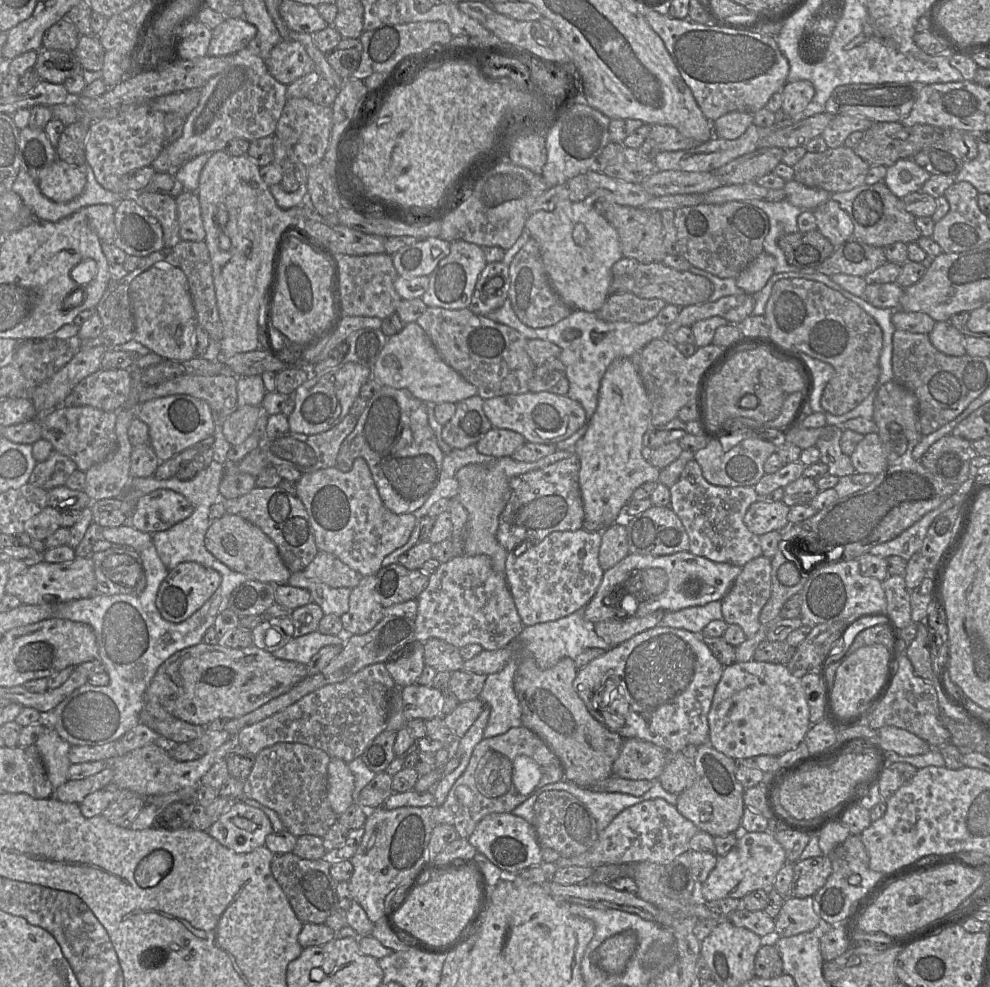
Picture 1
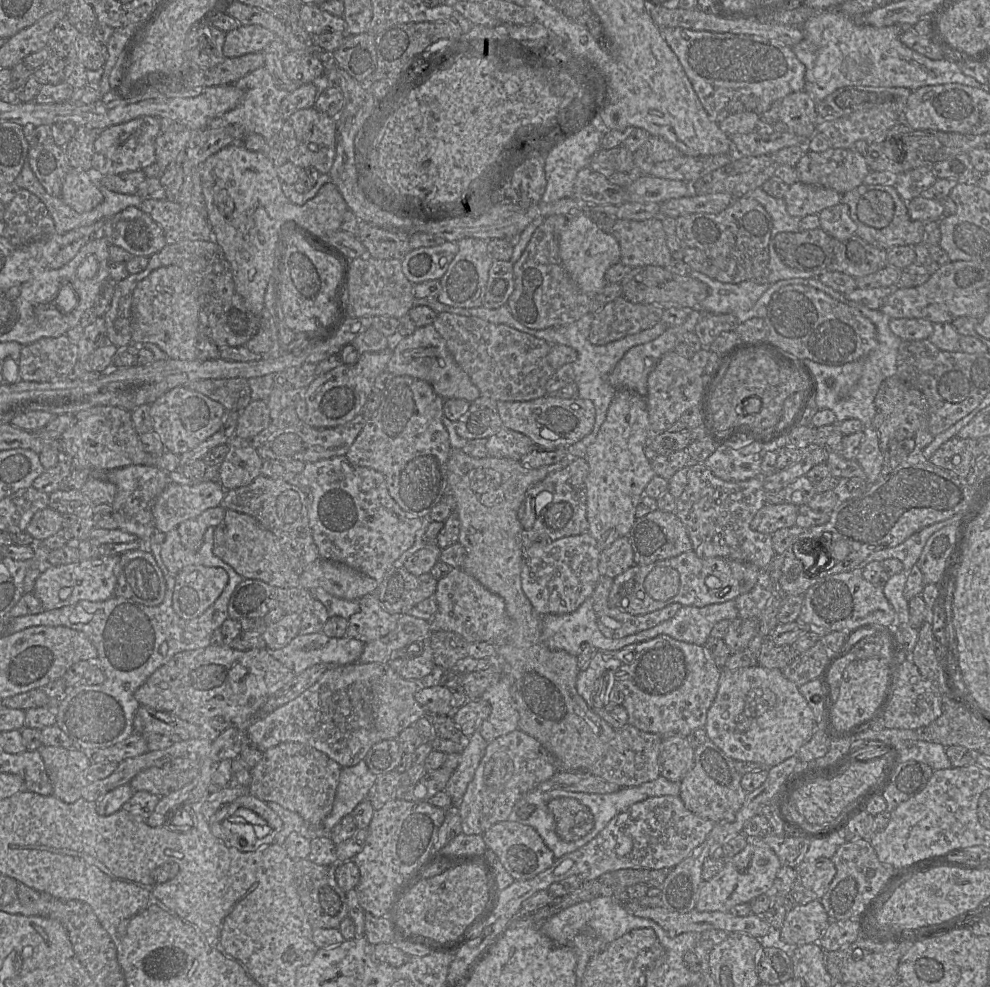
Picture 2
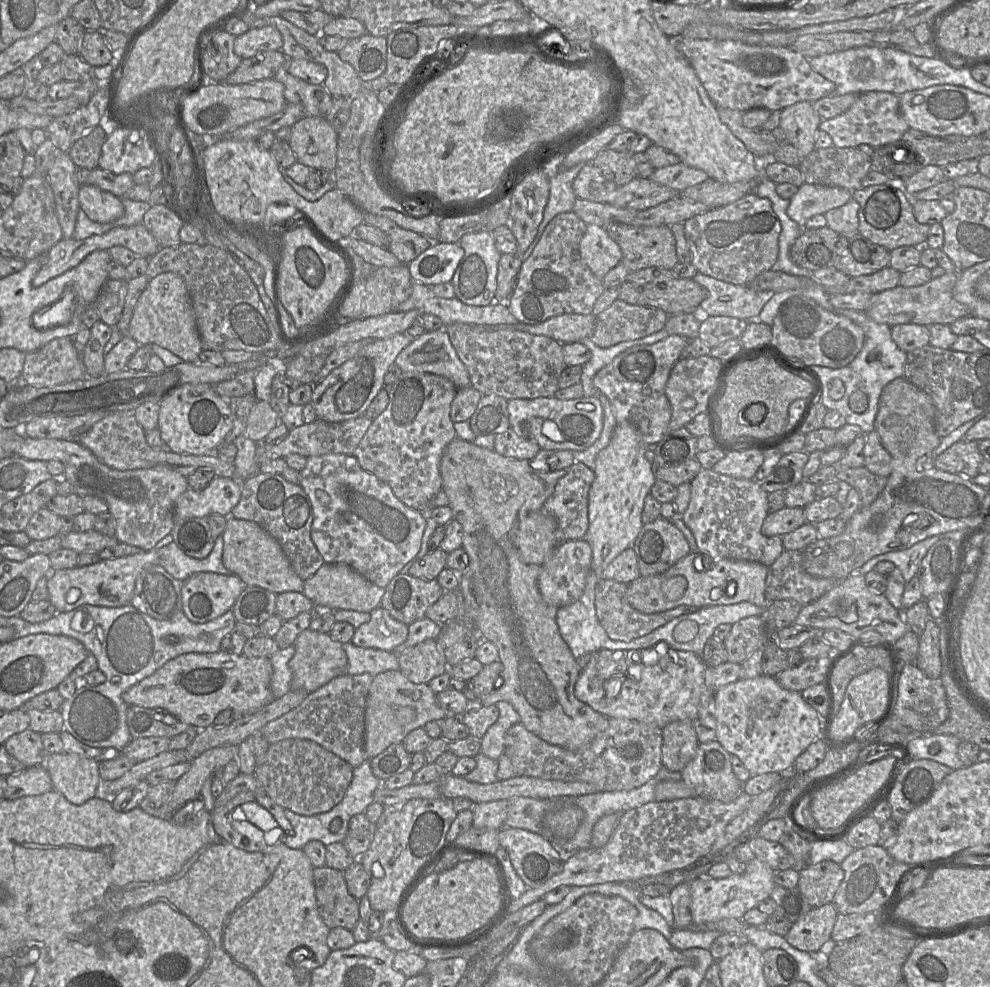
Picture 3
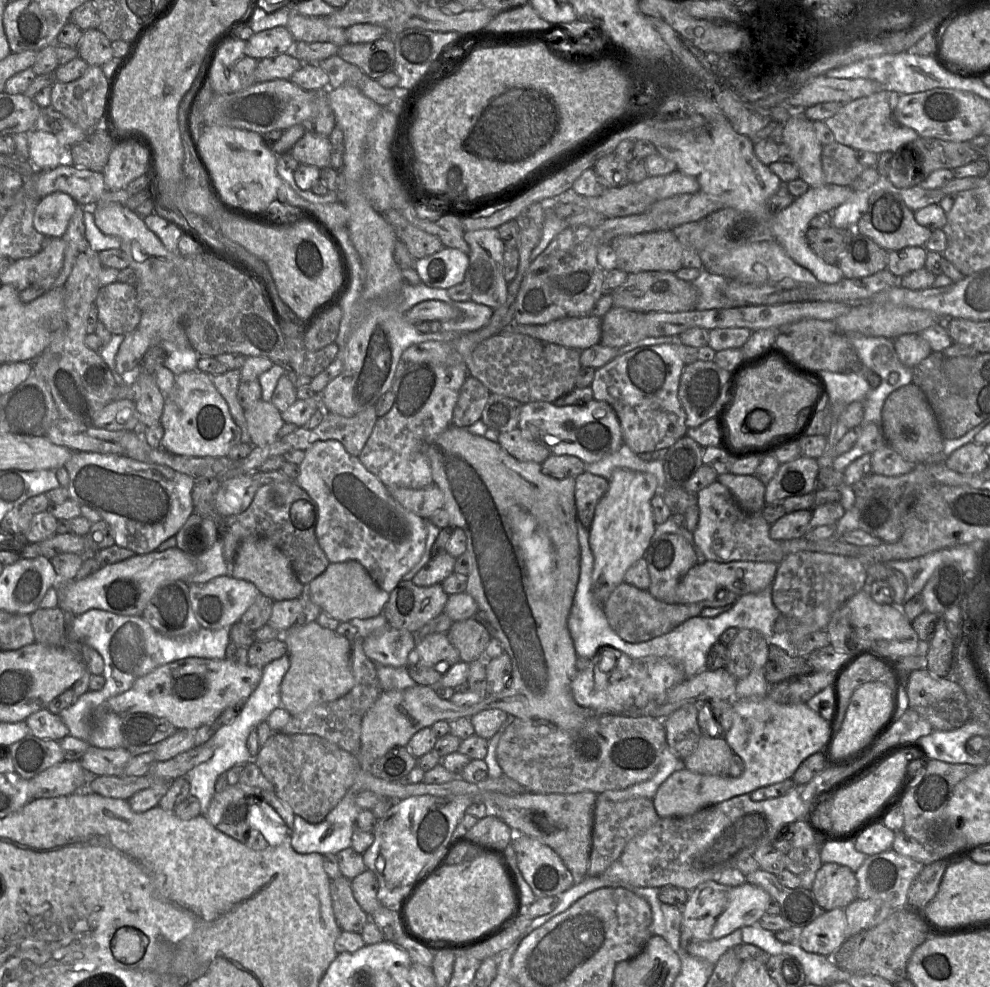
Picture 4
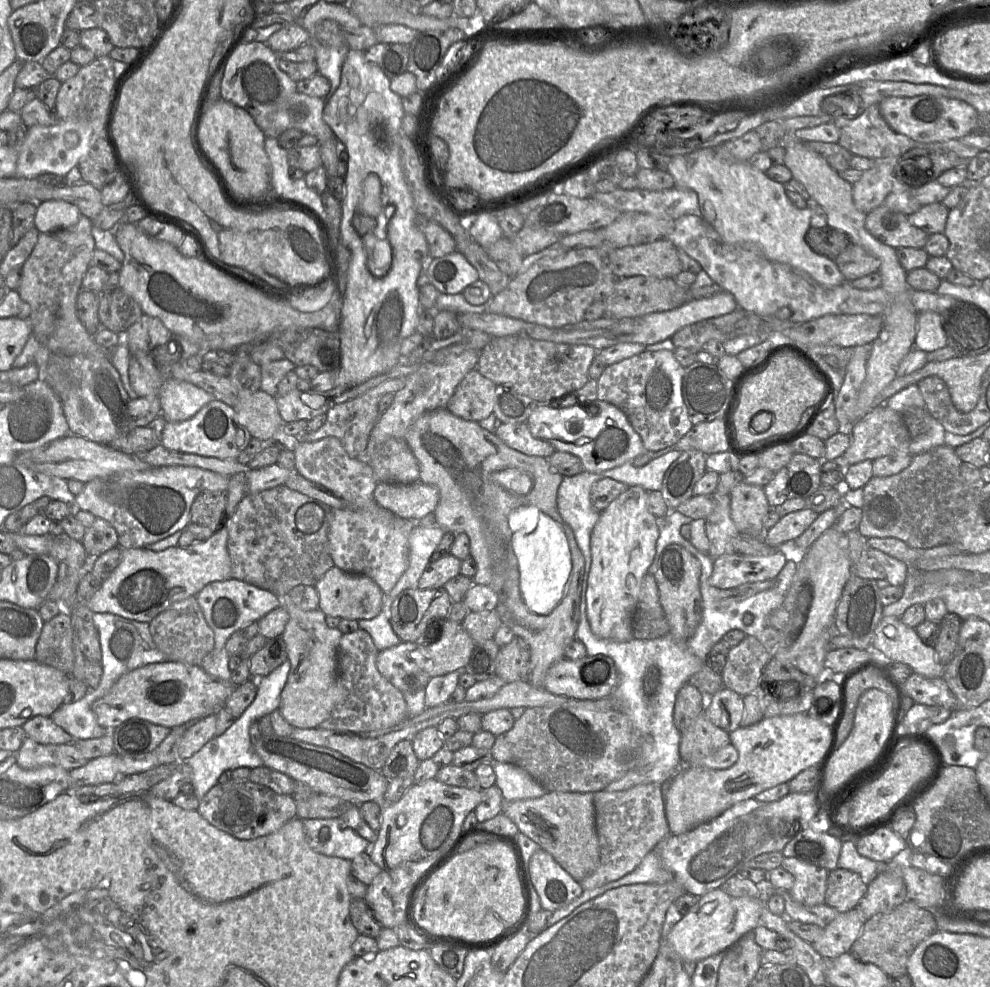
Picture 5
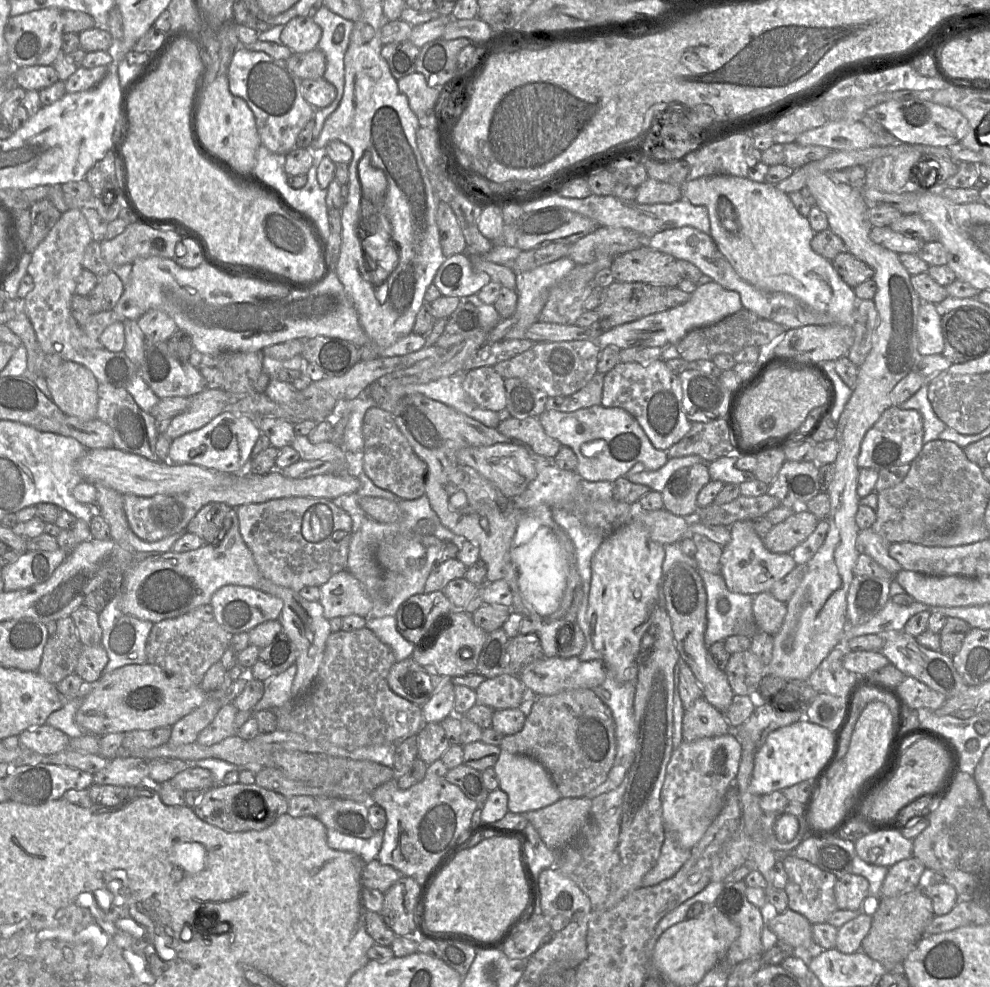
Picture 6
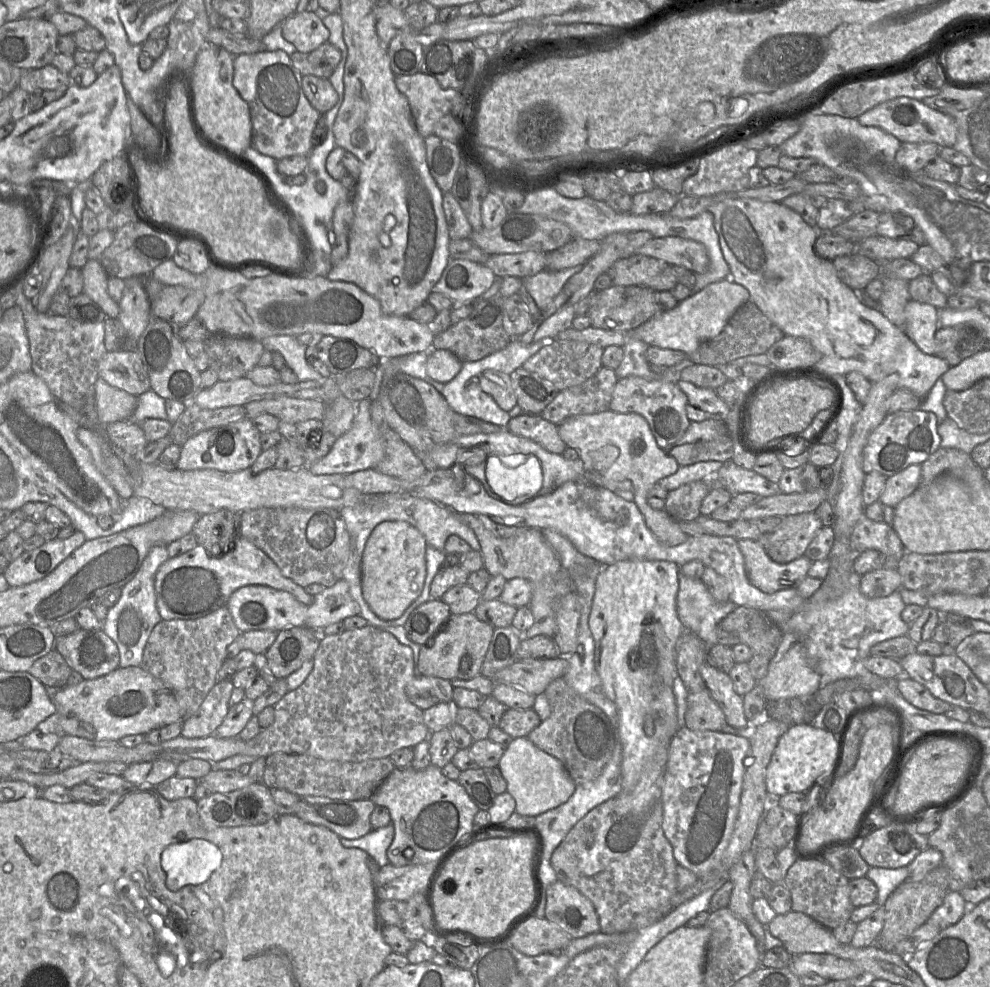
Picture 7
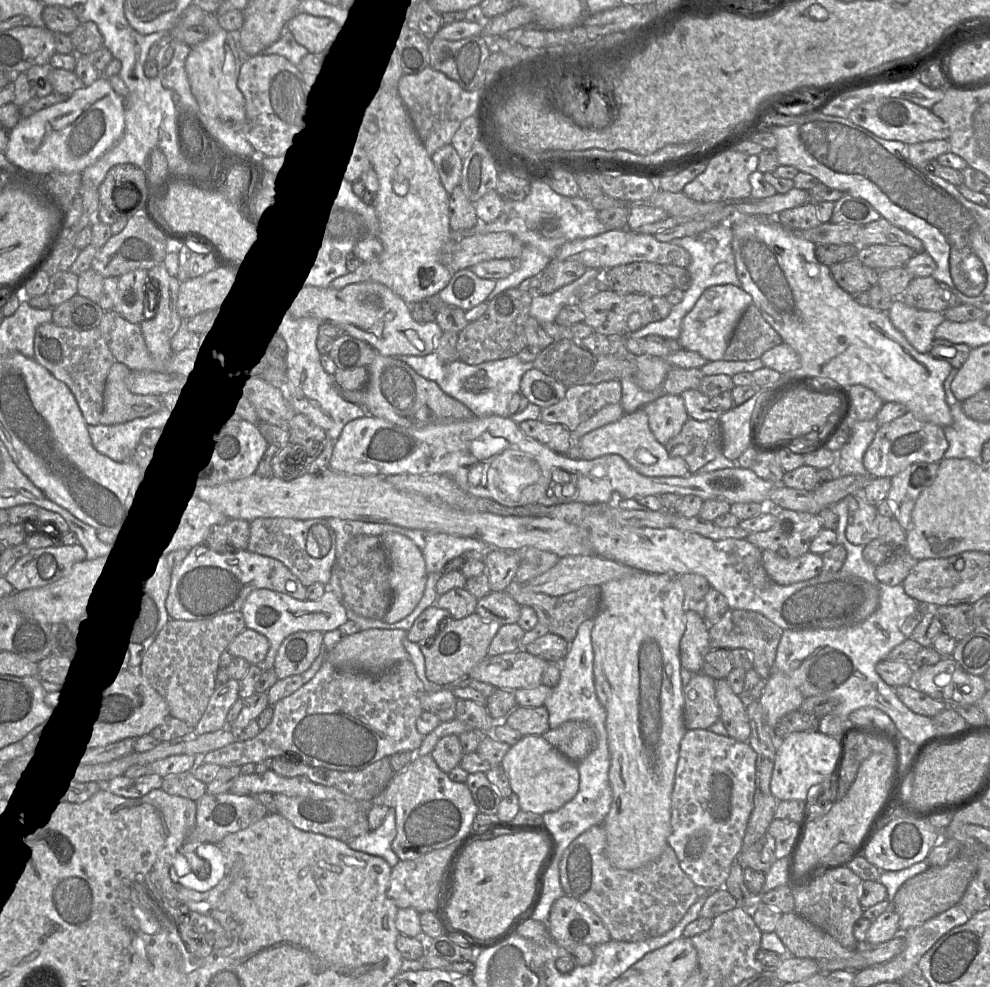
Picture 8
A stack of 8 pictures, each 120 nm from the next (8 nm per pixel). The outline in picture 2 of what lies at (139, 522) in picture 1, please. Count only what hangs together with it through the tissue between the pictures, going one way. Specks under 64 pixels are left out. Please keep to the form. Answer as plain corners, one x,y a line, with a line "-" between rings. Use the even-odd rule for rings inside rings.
217,481
199,484
177,484
171,482
158,496
152,514
156,530
167,534
204,511
221,505
226,491

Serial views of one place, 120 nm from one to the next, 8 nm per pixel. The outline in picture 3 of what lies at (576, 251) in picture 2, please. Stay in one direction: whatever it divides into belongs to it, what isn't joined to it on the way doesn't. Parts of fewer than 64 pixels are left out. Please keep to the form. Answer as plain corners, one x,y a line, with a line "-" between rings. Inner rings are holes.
587,224
579,244
579,253
593,274
601,279
622,260
620,246
605,227
596,224

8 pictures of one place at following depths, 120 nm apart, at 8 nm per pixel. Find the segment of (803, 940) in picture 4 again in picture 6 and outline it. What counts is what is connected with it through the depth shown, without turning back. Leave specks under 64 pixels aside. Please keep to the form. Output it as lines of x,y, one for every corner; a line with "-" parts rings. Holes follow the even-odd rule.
863,906
856,918
838,928
835,948
844,954
861,951
862,940
868,934
872,915
870,907

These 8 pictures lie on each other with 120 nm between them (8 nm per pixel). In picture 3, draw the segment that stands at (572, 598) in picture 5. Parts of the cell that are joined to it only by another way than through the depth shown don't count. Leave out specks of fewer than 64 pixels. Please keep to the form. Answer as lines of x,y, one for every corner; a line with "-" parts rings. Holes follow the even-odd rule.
458,437
445,448
440,464
442,489
449,498
454,518
462,525
462,548
468,556
468,565
459,574
464,614
481,640
496,645
498,660
503,664
503,683
486,698
468,701
467,711
495,705
499,701
509,702
528,731
550,744
578,750
604,732
609,720
576,698
575,684
581,671
560,634
556,622
558,607
546,602
538,588
538,578
544,564
563,542
557,521
545,511
544,504
553,494
559,479
569,470
540,472
530,466
529,460
508,458

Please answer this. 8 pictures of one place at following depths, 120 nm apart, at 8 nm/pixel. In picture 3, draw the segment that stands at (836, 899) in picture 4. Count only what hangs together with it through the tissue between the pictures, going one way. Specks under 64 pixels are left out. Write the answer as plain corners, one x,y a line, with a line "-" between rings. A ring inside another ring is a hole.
823,860
799,869
797,887
814,908
832,903
843,878
844,870
840,864
832,860

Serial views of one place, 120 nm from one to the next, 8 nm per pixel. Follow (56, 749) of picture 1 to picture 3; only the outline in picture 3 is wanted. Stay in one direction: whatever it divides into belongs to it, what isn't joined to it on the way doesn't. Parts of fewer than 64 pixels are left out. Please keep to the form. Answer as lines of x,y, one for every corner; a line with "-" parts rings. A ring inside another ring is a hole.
50,753
44,761
54,790
70,803
81,805
94,797
102,784
99,761
74,753

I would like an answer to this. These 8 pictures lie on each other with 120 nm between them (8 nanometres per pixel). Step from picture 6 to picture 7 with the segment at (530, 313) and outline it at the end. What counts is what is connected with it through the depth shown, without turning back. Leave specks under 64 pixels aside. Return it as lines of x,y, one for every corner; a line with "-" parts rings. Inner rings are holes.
577,265
567,269
552,271
544,269
528,278
522,278
523,286
535,301
540,310
552,302
554,297
561,291
564,284
582,268

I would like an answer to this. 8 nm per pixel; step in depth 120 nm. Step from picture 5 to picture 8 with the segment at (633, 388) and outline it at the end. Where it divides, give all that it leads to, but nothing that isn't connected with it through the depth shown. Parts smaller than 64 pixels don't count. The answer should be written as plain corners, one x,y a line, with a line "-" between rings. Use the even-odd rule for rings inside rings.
662,393
642,409
648,415
652,434
662,445
676,436
689,418
680,395

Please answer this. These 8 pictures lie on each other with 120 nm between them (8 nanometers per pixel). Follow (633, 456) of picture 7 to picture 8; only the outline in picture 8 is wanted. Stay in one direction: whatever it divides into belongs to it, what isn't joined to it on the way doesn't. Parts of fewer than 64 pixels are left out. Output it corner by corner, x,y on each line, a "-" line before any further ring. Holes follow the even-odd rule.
643,409
625,414
616,422
592,430
578,441
583,459
616,454
638,473
649,477
685,477
689,475
686,462
678,456
670,456
664,445
656,440
649,428
648,415

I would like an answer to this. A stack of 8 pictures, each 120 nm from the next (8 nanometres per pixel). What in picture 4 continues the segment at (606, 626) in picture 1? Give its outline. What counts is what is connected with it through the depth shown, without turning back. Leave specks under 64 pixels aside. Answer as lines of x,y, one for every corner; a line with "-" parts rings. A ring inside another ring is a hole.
623,582
611,592
602,607
609,625
618,636
630,643
640,643
672,631
686,620
700,616
707,608
733,605
738,598
733,592
720,590
713,599
690,604
667,604
657,600
649,591

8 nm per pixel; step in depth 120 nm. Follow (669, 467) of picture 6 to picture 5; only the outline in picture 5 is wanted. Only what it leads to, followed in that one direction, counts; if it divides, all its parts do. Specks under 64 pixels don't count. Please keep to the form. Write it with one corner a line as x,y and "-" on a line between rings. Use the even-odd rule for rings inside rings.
673,450
661,457
650,460
647,464
645,464
642,467
635,467
633,466
631,461
628,461
622,464
621,466
618,466
618,467
615,467
609,470
605,470
597,474
602,474
603,478
611,478
616,481
625,483
629,487
630,486
639,486
643,488
644,490
646,490
647,492
661,491
663,478
664,478
664,475
667,469
681,455
682,452
683,451

